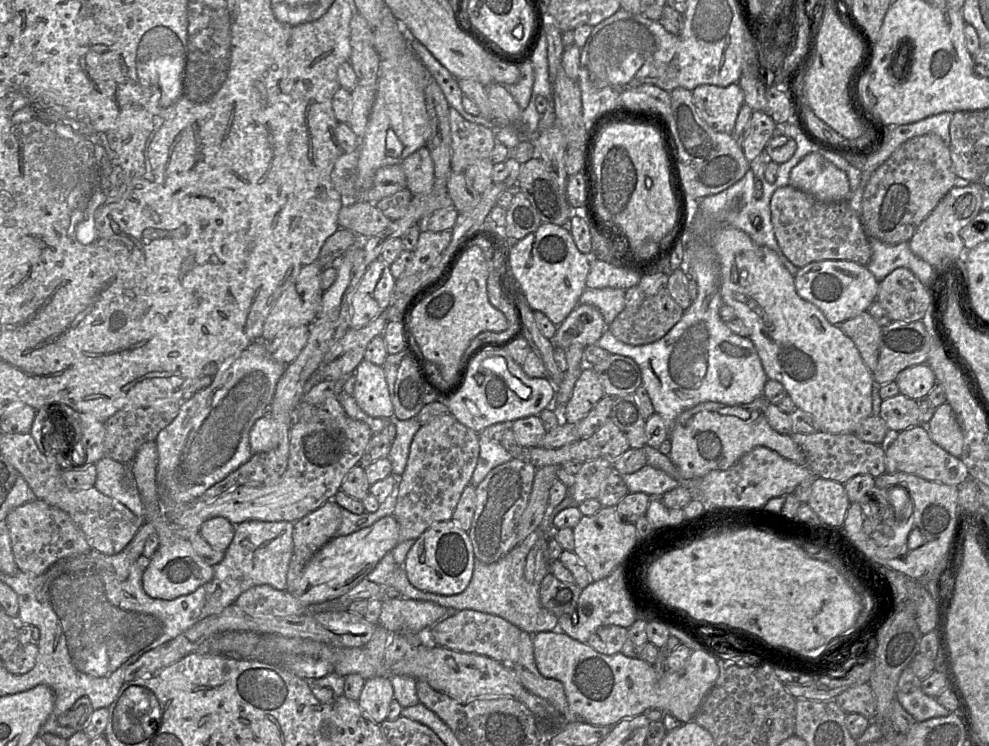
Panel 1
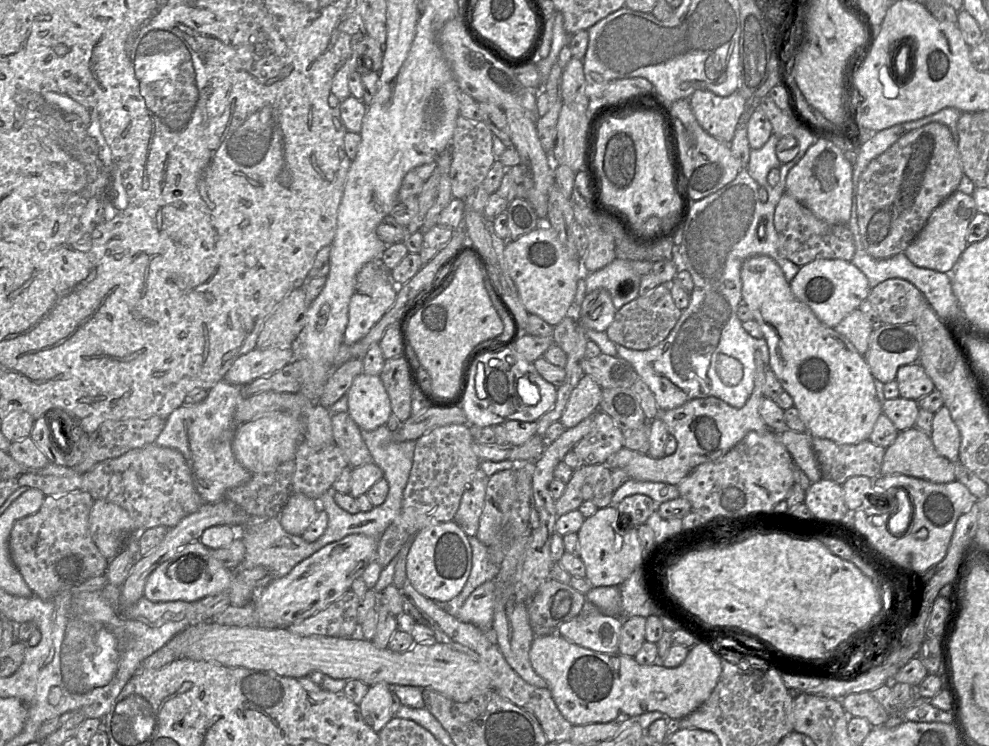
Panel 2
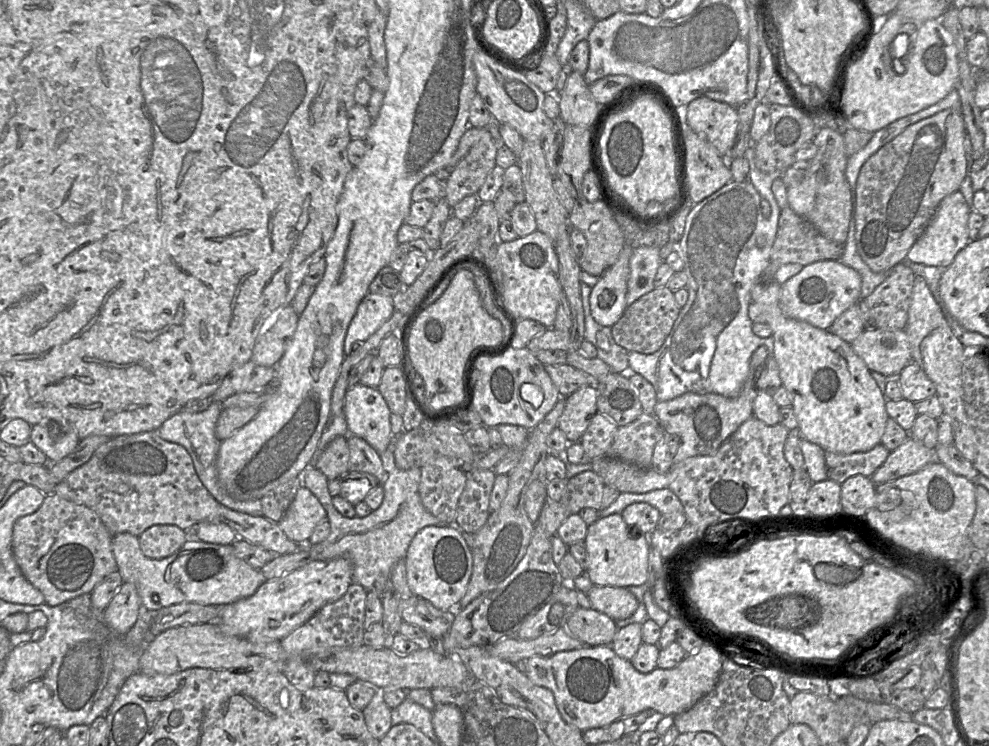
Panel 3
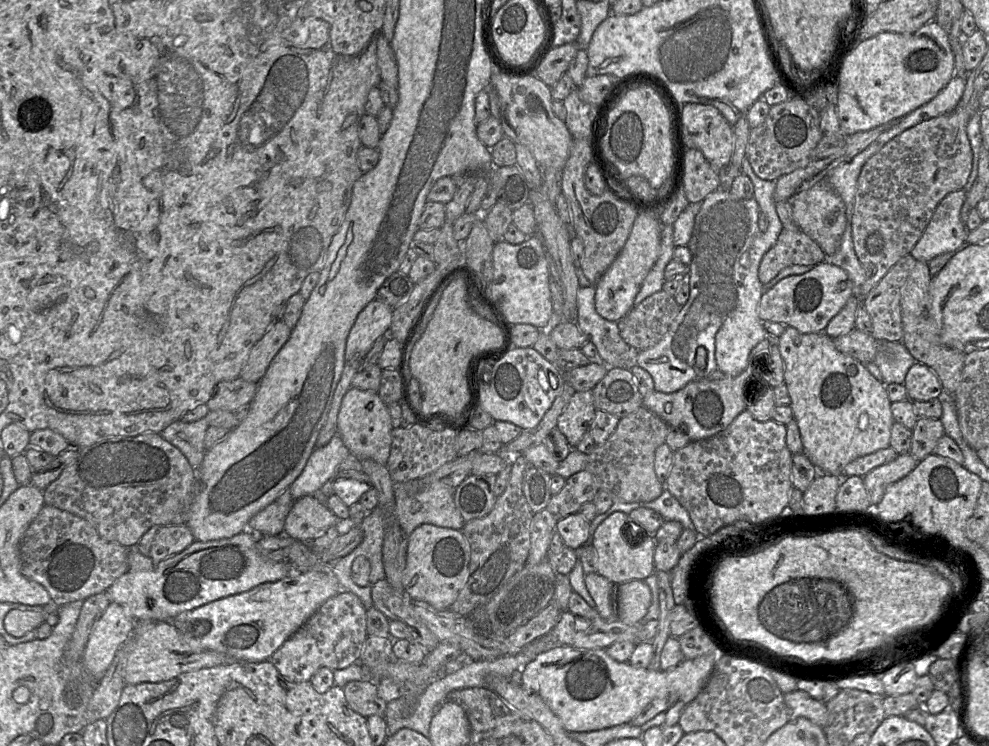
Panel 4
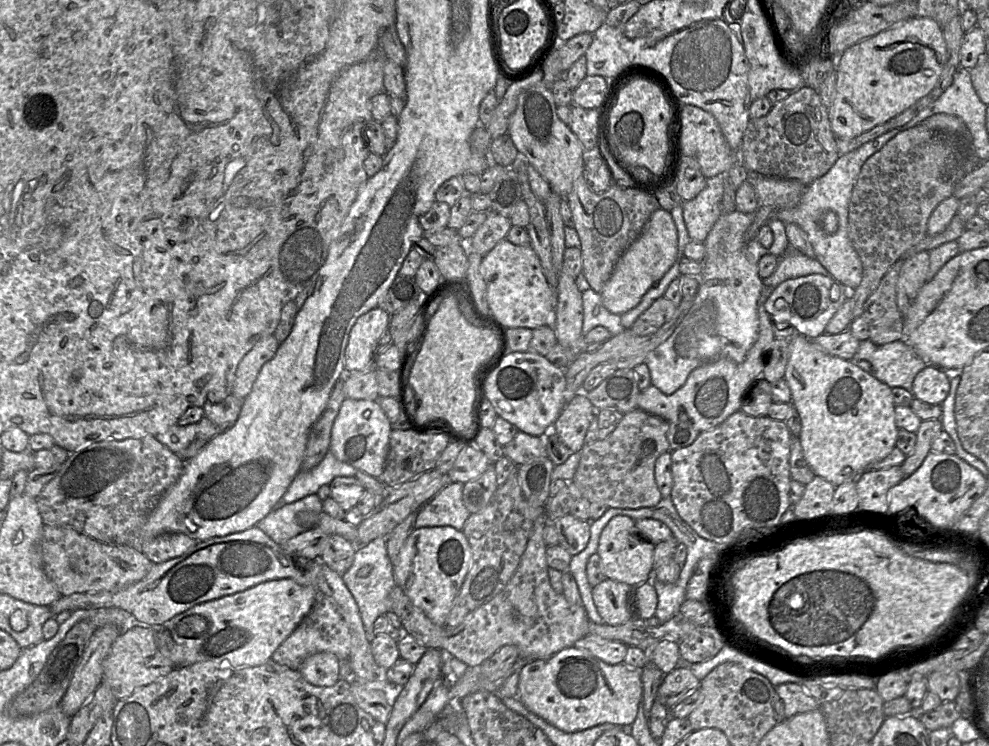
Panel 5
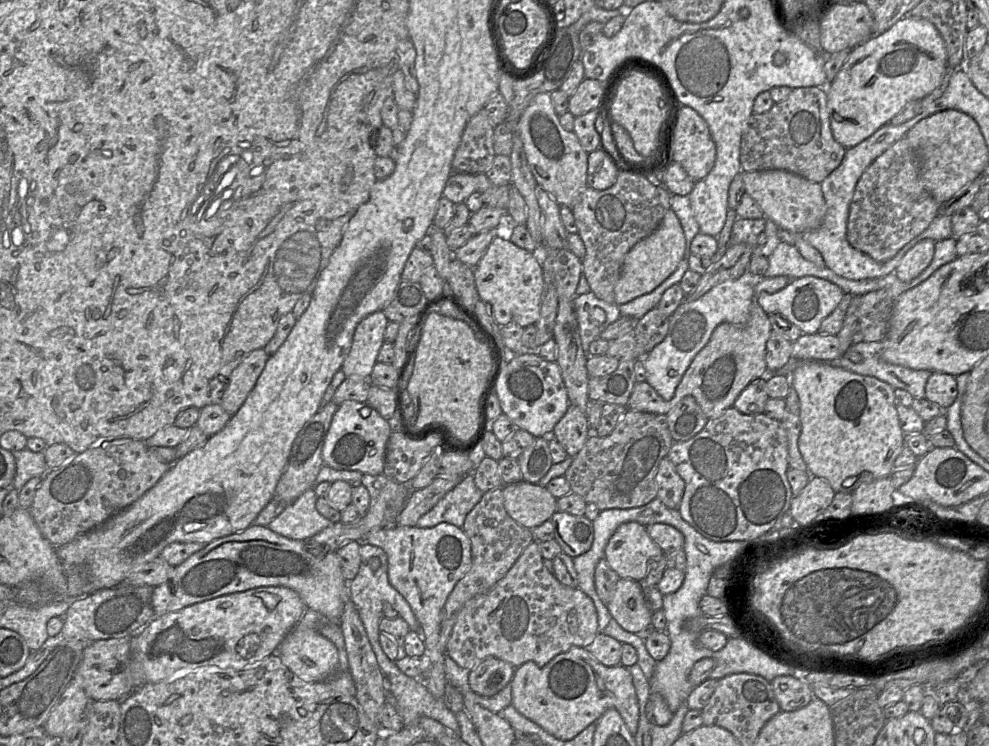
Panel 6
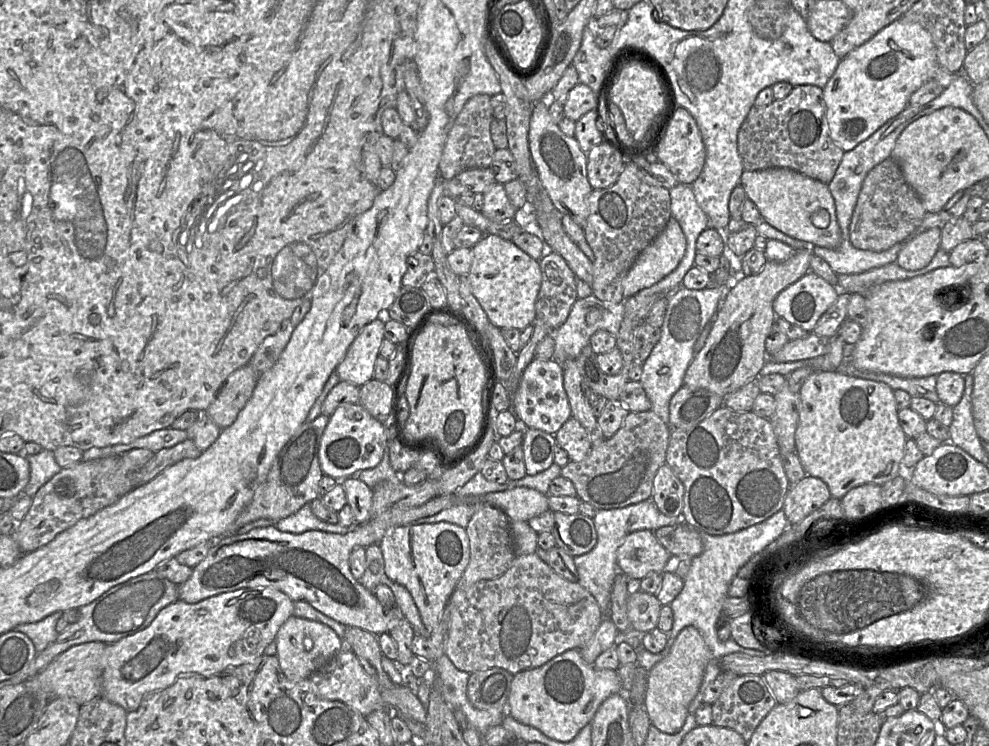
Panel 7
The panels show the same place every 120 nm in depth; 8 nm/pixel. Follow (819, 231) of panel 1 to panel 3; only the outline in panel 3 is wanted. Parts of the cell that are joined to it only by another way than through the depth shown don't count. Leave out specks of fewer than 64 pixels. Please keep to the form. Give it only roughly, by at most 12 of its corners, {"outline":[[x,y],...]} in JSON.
{"outline":[[789,206],[781,209],[769,265],[839,260],[844,244],[824,237]]}

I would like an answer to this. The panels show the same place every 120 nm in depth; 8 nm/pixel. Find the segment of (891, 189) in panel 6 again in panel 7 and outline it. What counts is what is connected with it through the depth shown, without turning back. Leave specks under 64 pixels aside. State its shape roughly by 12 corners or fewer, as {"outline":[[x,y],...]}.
{"outline":[[888,158],[862,183],[849,225],[861,250],[887,250],[925,214]]}

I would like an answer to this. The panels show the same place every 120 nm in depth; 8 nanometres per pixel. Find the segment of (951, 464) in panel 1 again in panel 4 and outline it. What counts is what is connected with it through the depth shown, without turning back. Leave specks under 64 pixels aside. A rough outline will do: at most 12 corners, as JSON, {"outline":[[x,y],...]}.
{"outline":[[898,455],[863,477],[871,506],[886,488],[911,473],[918,461]]}

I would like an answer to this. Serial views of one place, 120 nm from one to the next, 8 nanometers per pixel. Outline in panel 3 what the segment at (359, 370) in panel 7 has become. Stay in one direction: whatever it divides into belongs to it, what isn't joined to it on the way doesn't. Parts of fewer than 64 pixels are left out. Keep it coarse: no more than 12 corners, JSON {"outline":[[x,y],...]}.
{"outline":[[369,292],[344,340],[358,349],[395,311],[393,297]]}

